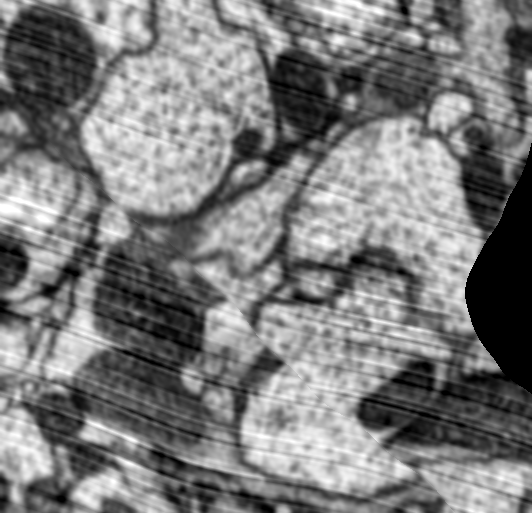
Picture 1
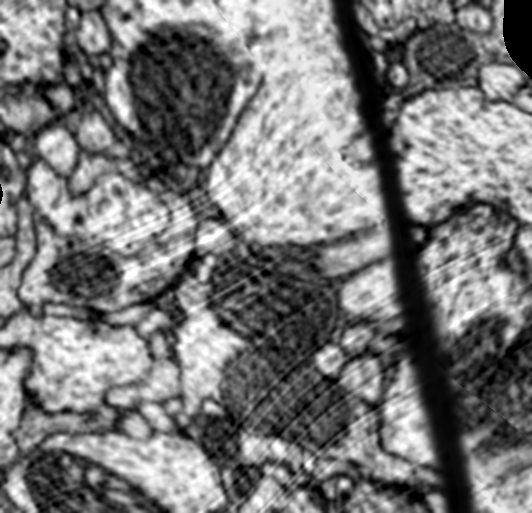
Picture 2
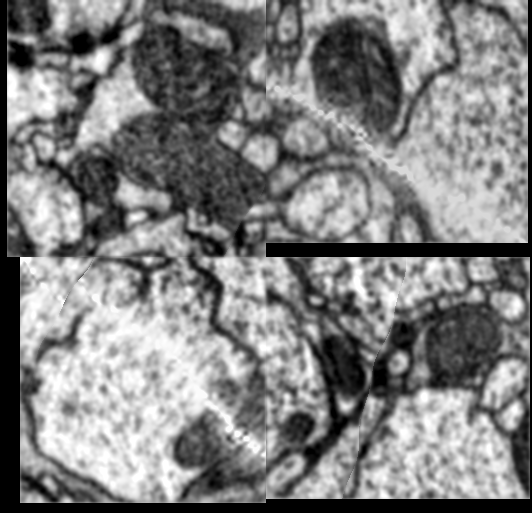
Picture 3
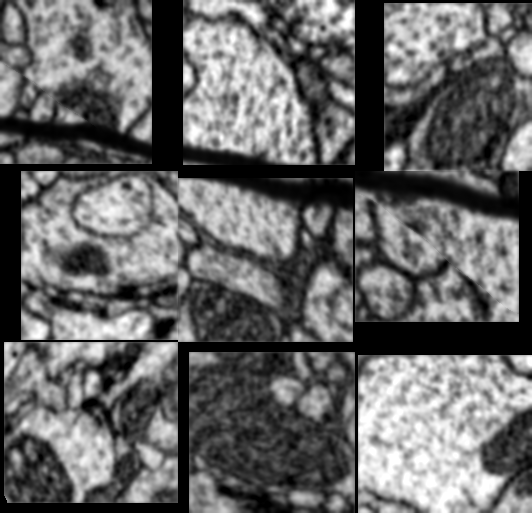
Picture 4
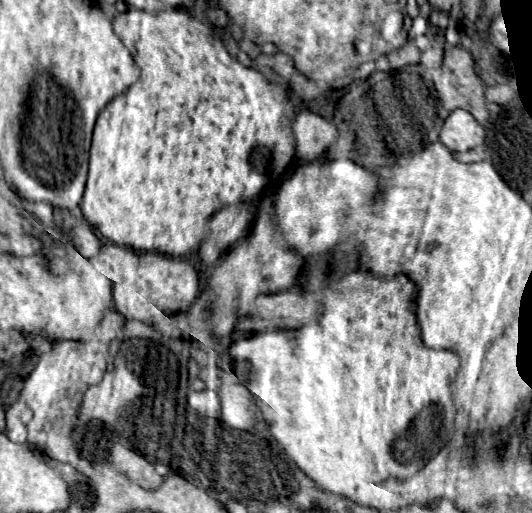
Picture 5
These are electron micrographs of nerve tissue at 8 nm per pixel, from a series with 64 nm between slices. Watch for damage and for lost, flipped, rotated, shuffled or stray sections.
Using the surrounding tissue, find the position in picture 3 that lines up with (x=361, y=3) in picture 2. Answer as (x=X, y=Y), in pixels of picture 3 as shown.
(x=364, y=316)

